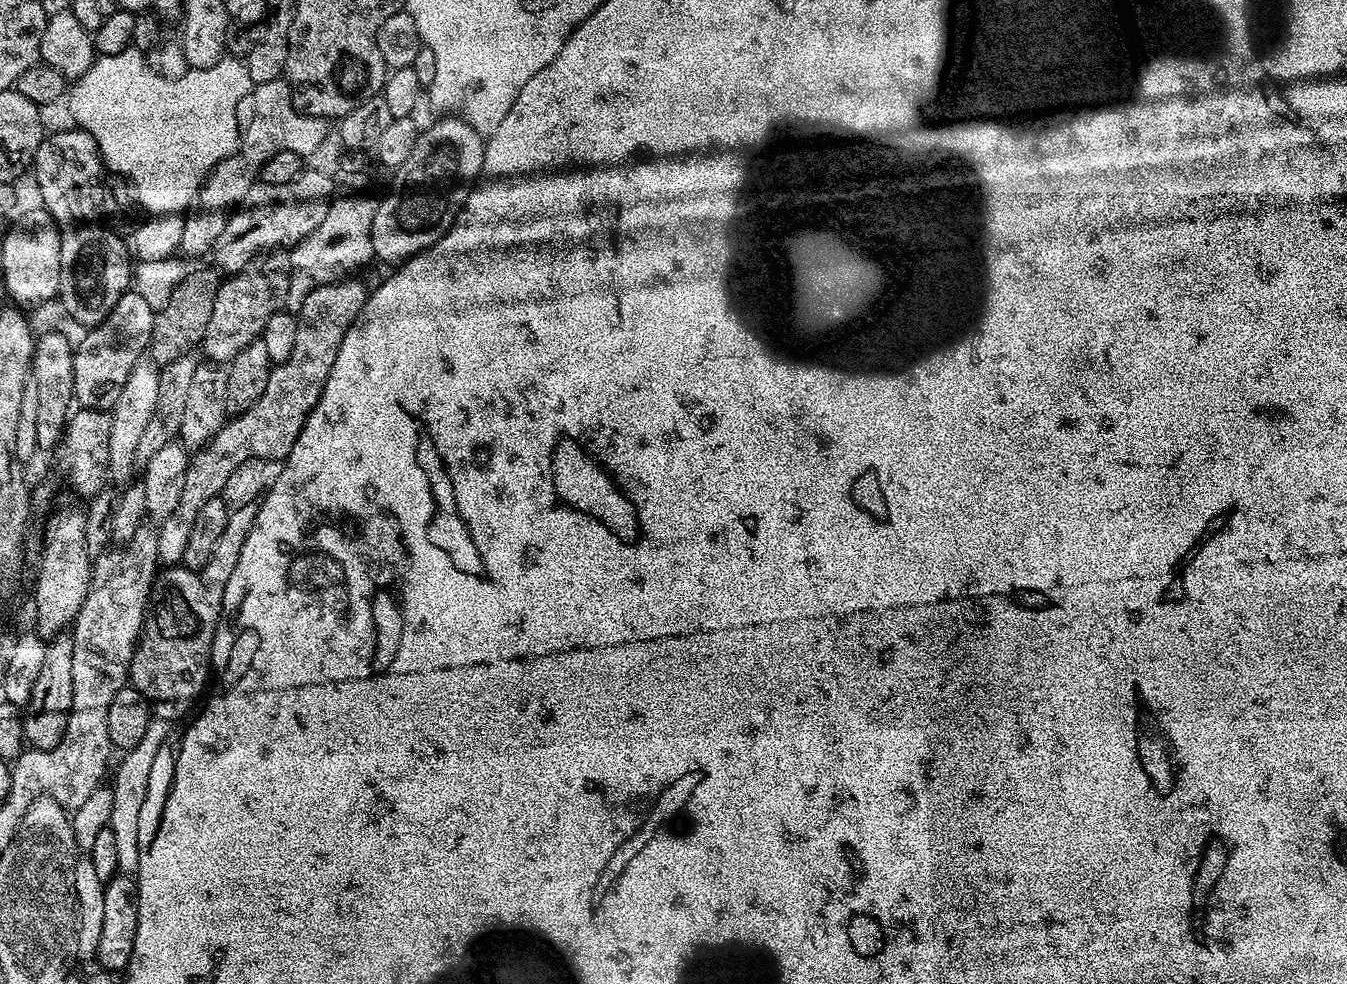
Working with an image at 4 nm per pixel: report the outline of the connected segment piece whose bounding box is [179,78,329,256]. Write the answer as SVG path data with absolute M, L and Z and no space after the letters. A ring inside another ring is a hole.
M284 78L253 86L238 102L236 114L239 151L213 166L199 188L200 209L197 212L189 211L183 217L179 251L188 256L200 256L203 252L205 255L214 246L214 242L218 242L218 234L222 234L228 221L229 209L243 202L252 189L256 164L264 164L274 158L274 154L282 154L282 150L290 150L292 154L308 158L311 152L323 146L328 136L329 121L323 116L311 116L298 111L292 100L291 87ZM248 156L256 156L254 164Z

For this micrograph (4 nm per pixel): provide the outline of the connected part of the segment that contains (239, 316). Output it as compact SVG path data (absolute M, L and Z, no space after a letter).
M273 250L260 253L249 264L242 266L242 270L221 279L218 298L214 298L214 310L210 313L203 343L239 346L258 340L264 333L266 321L287 305L291 277L291 251Z

